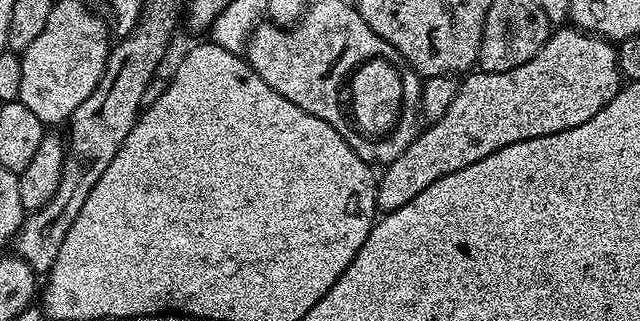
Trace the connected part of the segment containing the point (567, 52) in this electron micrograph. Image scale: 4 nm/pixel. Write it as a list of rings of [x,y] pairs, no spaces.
[[[574,25],[560,26],[552,30],[545,45],[533,58],[525,61],[525,65],[517,65],[517,69],[509,69],[505,73],[476,70],[468,74],[460,82],[457,97],[453,97],[453,105],[445,109],[445,117],[424,126],[409,149],[405,149],[405,153],[382,168],[383,175],[381,171],[375,185],[376,208],[383,213],[401,209],[401,205],[409,205],[409,201],[413,201],[421,189],[429,189],[433,181],[449,173],[457,173],[457,169],[465,169],[465,165],[473,165],[473,161],[481,161],[481,157],[489,157],[489,153],[497,153],[497,149],[505,149],[505,145],[573,129],[609,105],[620,86],[616,44],[580,31]]]

